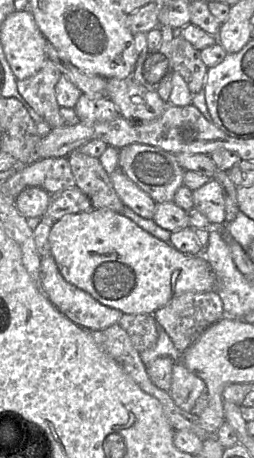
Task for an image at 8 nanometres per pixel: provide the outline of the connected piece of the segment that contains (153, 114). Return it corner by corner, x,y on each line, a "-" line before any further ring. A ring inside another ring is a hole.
127,79
107,80
106,97
117,107
119,116
131,123
147,123
162,115
166,104
157,91

